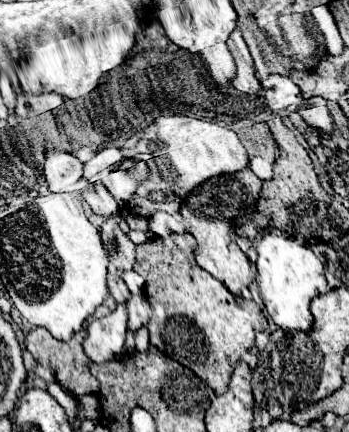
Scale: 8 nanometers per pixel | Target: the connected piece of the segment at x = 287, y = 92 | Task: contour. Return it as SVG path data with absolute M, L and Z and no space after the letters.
M268 75L262 81L262 89L264 89L266 105L272 111L282 111L282 109L288 109L292 106L300 108L304 103L300 88L296 83L292 83L288 77Z

